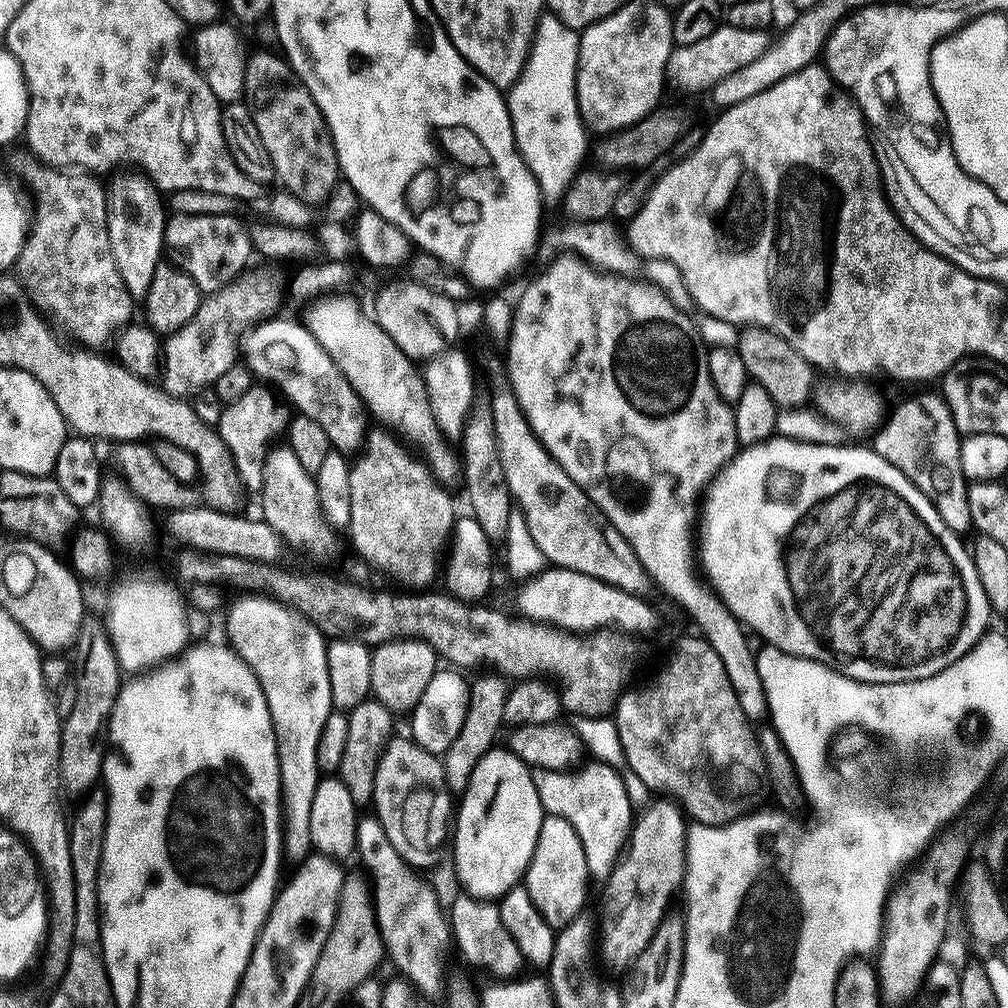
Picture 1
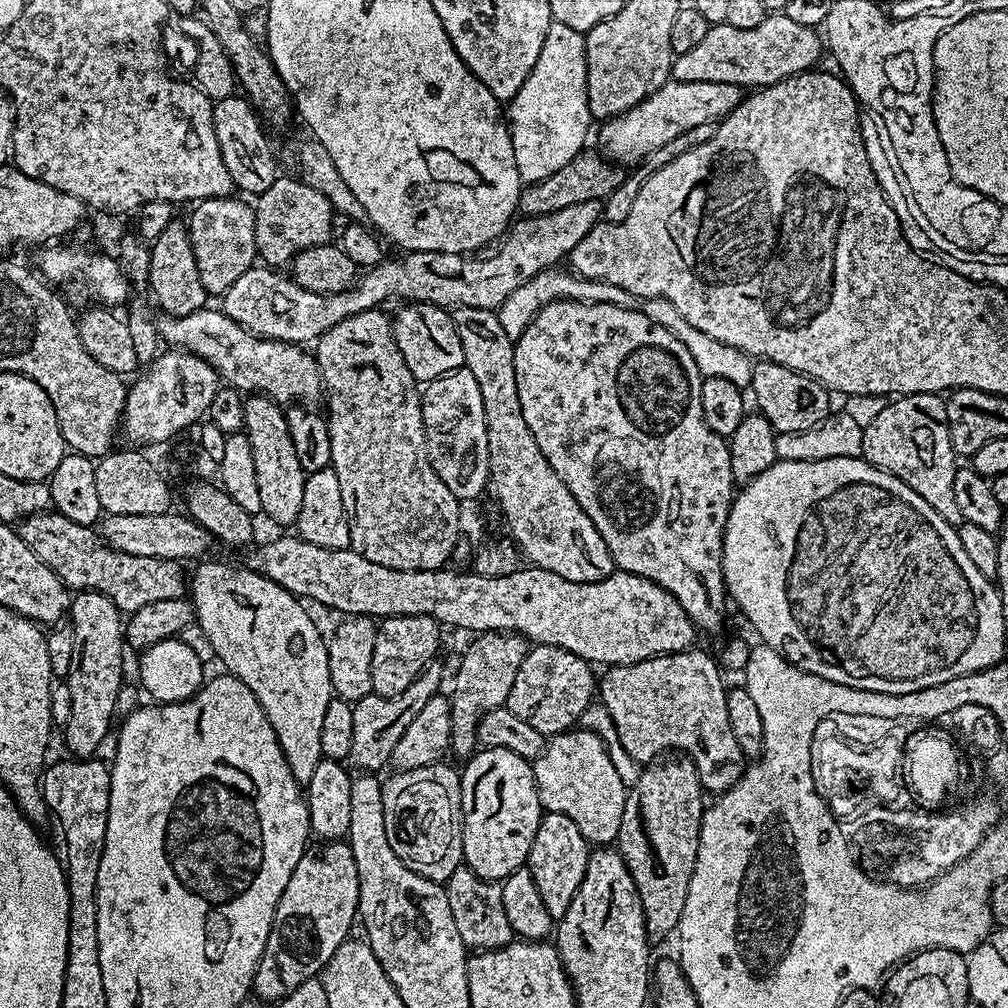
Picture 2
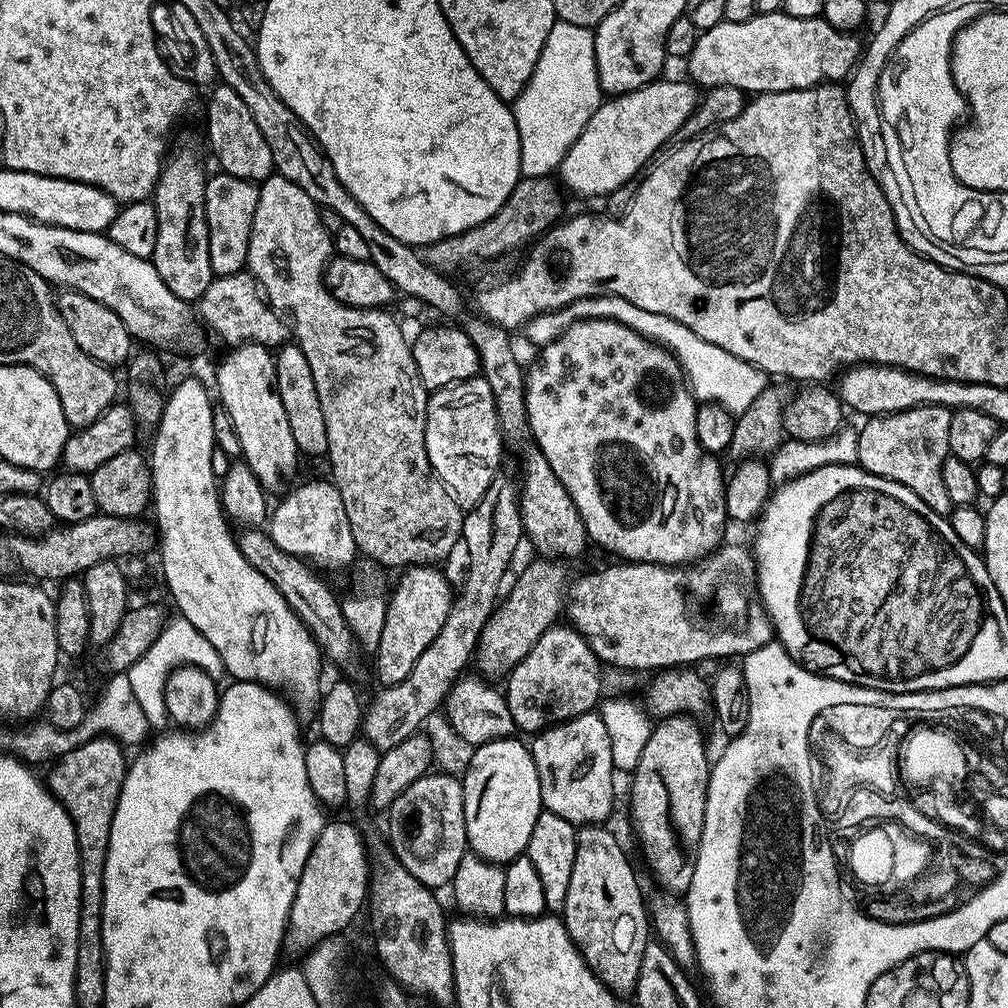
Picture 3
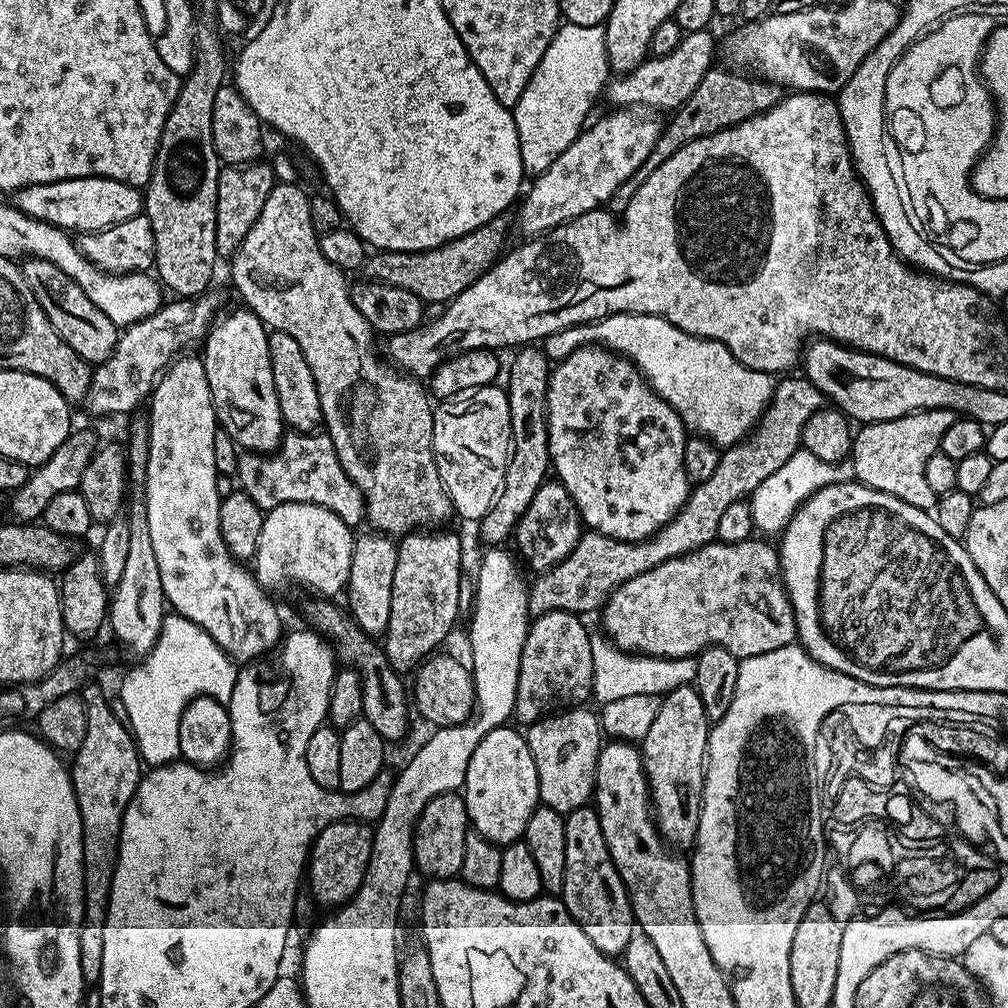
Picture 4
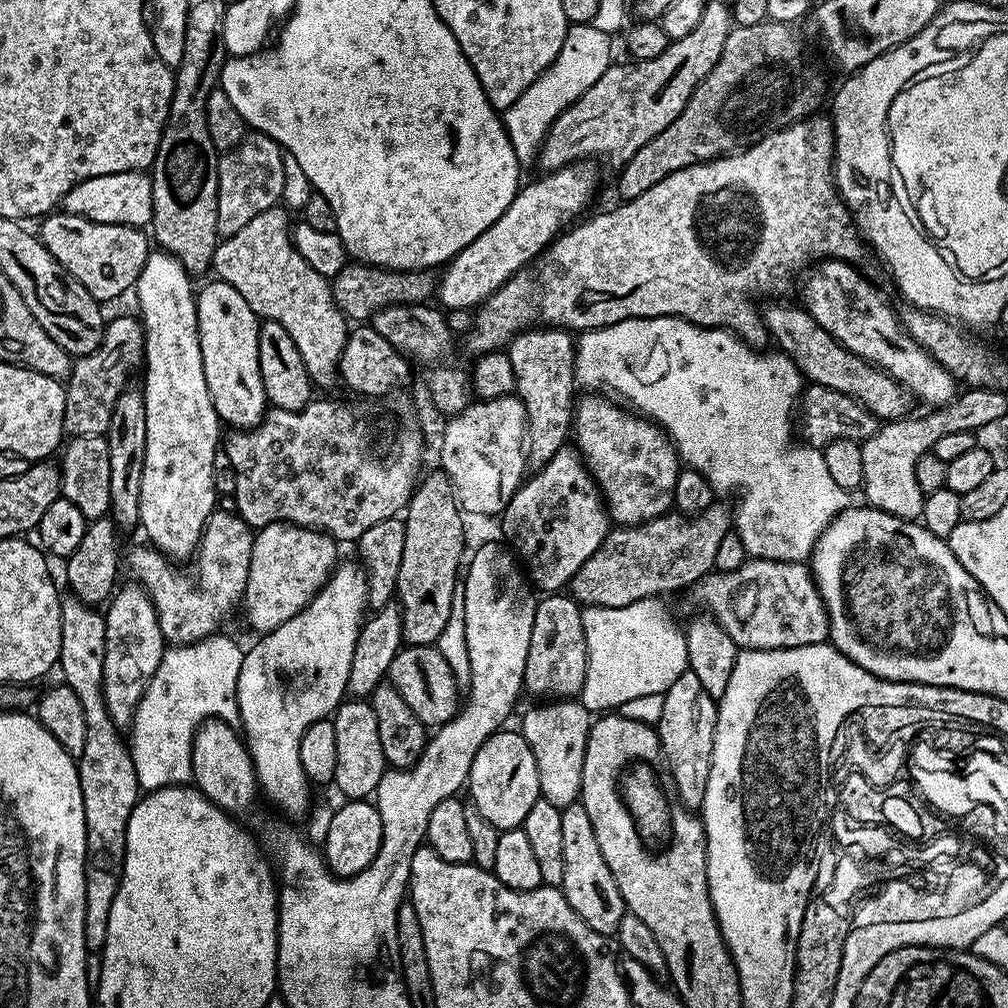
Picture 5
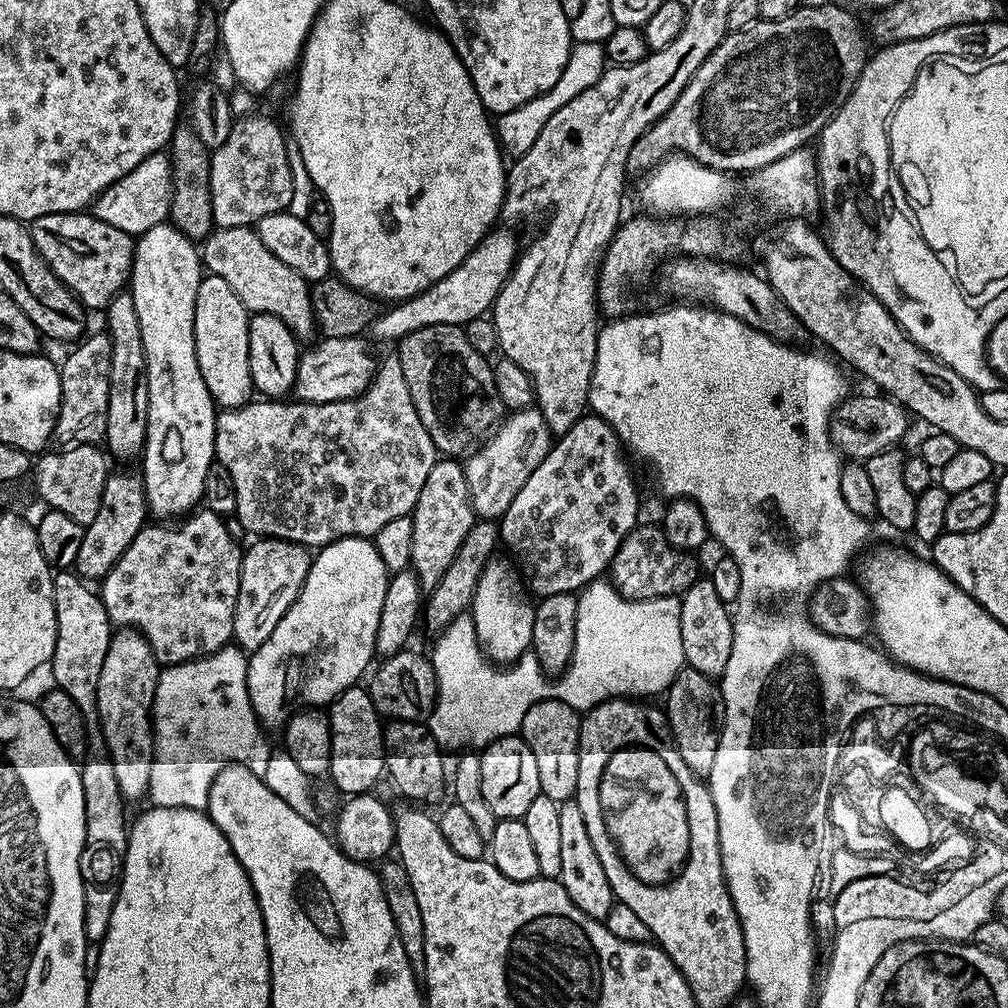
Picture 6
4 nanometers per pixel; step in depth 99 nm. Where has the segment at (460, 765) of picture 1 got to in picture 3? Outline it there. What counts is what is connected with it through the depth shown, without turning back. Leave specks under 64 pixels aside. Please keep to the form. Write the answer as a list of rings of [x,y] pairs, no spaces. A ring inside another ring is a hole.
[[[536,558],[533,564],[528,564],[520,572],[520,577],[512,584],[512,589],[499,601],[498,607],[491,618],[482,626],[480,641],[474,657],[475,667],[484,678],[492,676],[507,677],[512,669],[530,654],[534,642],[542,638],[547,628],[553,627],[556,620],[566,608],[570,596],[570,579],[563,563],[552,558]]]

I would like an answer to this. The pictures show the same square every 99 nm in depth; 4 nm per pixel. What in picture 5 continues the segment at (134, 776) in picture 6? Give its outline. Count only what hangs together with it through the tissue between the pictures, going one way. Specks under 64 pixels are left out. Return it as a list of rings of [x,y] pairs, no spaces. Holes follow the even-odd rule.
[[[128,582],[107,601],[104,612],[106,622],[106,658],[104,659],[104,705],[116,727],[124,730],[131,725],[138,702],[158,670],[166,651],[166,641],[158,626],[154,602],[138,584]]]

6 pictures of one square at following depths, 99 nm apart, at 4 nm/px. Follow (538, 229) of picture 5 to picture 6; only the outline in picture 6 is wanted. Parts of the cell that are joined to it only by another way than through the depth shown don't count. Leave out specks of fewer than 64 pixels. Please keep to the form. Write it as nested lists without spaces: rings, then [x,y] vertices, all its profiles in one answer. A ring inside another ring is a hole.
[[[489,231],[478,247],[457,268],[450,270],[450,274],[446,274],[446,278],[434,282],[434,286],[422,290],[416,296],[411,296],[409,300],[393,303],[389,307],[392,308],[389,312],[381,311],[377,314],[374,322],[368,324],[367,339],[372,342],[377,342],[376,340],[399,342],[406,334],[422,330],[426,326],[439,324],[465,326],[472,319],[483,317],[498,298],[502,286],[512,273],[512,265],[516,263],[518,255],[515,234],[496,231]]]

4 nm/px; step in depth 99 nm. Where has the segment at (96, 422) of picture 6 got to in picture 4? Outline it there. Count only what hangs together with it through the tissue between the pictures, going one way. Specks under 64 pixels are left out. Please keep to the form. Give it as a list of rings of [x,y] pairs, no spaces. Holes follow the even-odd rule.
[[[212,295],[173,299],[173,304],[165,303],[154,314],[150,314],[150,318],[129,324],[123,329],[116,337],[116,345],[110,358],[106,358],[101,364],[93,367],[86,407],[96,416],[116,416],[119,412],[135,413],[139,407],[137,405],[143,398],[145,401],[145,398],[151,397],[152,390],[156,387],[156,382],[164,369],[181,354],[199,349],[208,339],[208,329],[212,327],[221,311],[219,298]]]

